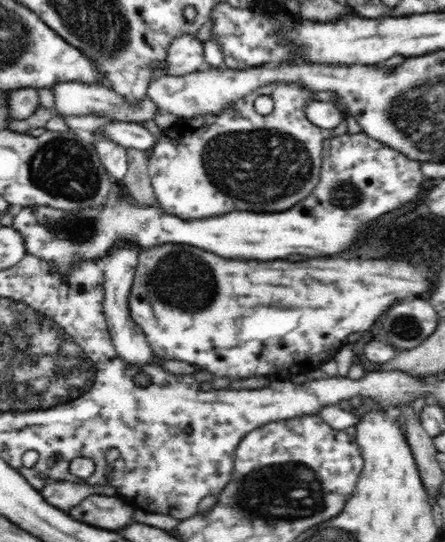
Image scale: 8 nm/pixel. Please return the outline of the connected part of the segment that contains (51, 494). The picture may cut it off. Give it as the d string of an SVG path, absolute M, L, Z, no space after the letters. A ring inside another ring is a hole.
M49 481L46 487L40 491L42 497L50 505L60 508L63 512L77 506L90 495L109 495L111 492L113 490L110 486L91 486L67 481Z

